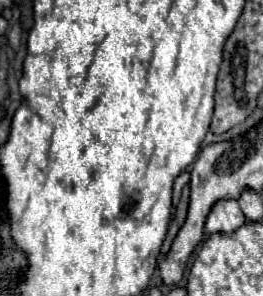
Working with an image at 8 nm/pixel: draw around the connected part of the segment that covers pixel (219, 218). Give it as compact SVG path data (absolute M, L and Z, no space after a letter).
M217 200L207 216L205 222L205 232L215 234L215 232L233 232L235 228L243 226L247 218L243 216L237 200Z

